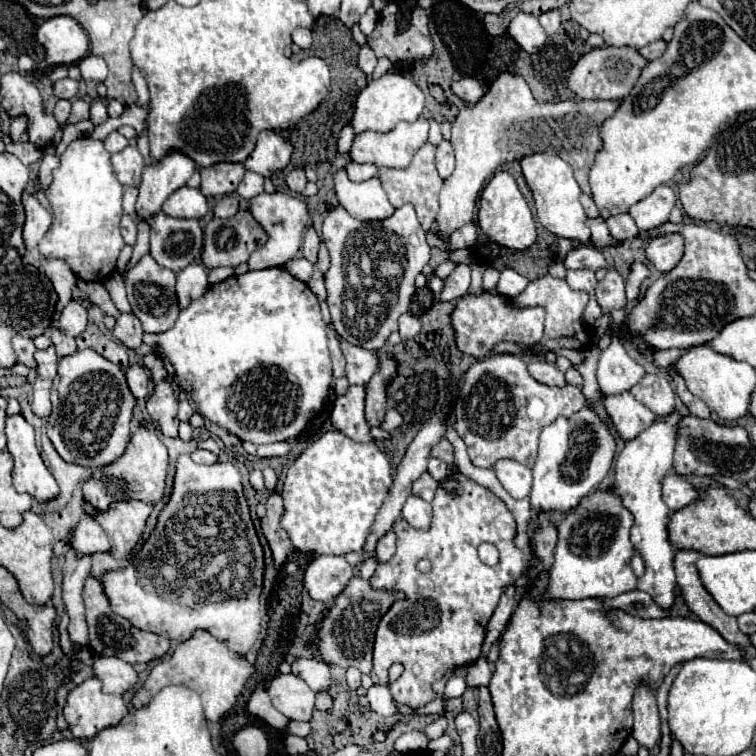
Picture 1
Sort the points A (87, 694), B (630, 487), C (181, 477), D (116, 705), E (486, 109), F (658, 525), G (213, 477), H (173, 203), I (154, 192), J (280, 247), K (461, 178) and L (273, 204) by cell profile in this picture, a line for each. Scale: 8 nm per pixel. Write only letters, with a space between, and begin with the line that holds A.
A D
B F
C G
E K
H
I
J L

